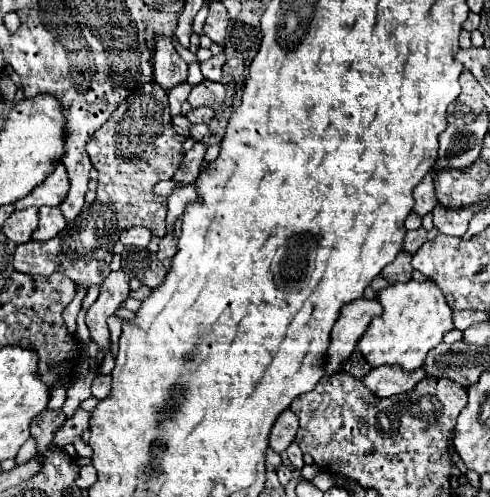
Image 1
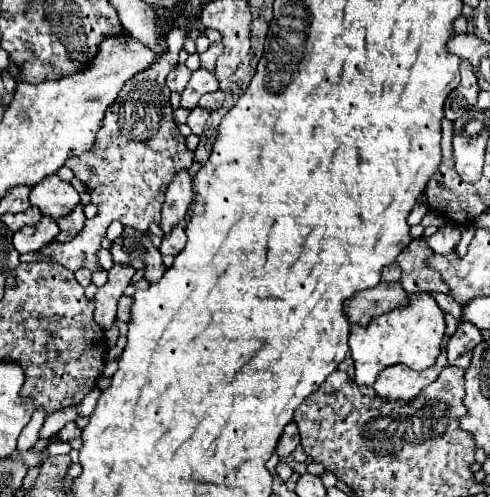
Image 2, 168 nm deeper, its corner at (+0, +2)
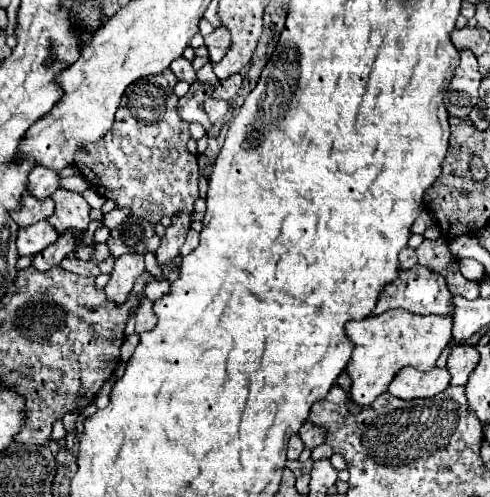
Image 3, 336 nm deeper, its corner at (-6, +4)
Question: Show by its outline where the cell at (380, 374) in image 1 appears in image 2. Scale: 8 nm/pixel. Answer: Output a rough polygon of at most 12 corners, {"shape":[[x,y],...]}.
{"shape":[[442,351],[426,371],[384,369],[374,391],[384,399],[414,399],[448,365]]}

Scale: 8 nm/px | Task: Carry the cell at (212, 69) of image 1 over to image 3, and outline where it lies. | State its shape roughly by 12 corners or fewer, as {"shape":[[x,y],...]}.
{"shape":[[218,27],[204,37],[214,65],[230,47],[230,33]]}

